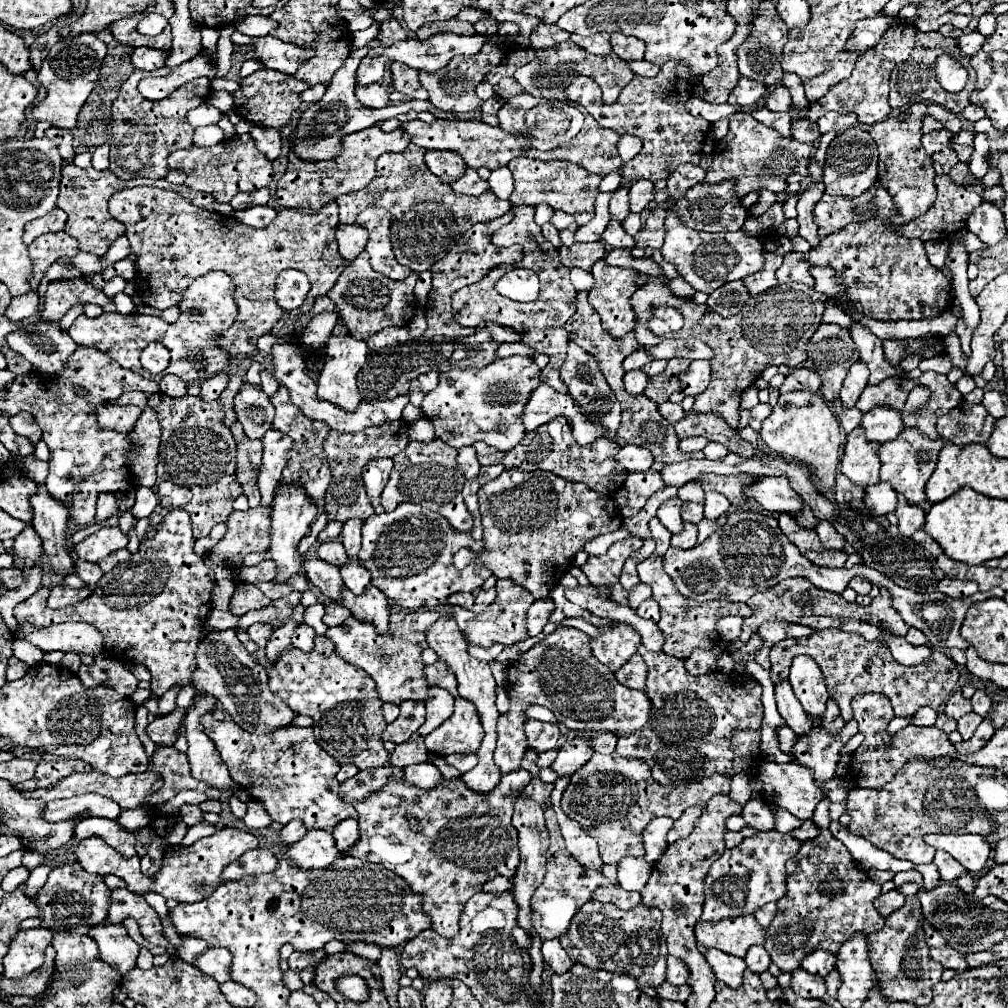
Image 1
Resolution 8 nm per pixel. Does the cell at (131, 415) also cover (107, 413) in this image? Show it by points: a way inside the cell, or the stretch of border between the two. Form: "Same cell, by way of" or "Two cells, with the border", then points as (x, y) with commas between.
Same cell, by way of (125, 414)

